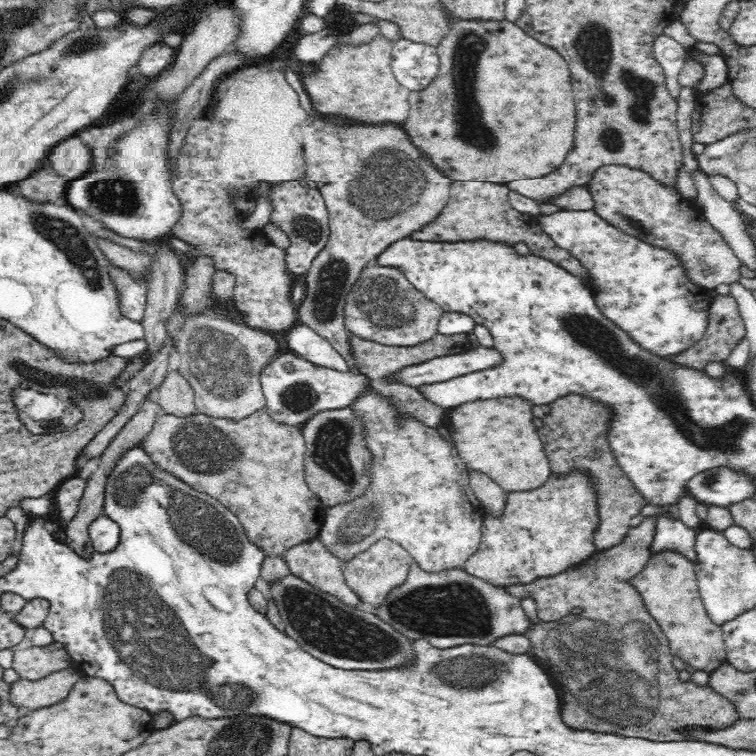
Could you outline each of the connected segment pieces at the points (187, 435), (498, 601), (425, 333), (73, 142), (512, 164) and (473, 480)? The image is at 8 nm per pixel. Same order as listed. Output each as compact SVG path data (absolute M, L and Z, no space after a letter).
M266 406L262 407L258 411L254 411L251 415L234 421L226 418L210 417L202 413L194 413L190 416L174 416L169 414L158 415L154 421L152 430L143 438L140 442L141 447L150 455L150 458L156 465L168 471L168 473L183 480L187 485L195 488L197 491L203 492L215 498L218 502L221 502L230 512L233 512L238 520L242 523L245 530L245 535L248 540L255 544L258 548L262 548L266 554L275 555L282 554L288 548L296 546L296 544L302 544L303 542L314 540L317 538L319 528L321 527L322 520L325 516L324 507L321 501L316 497L308 488L307 481L304 476L304 454L305 454L305 440L301 429L286 423L280 423L272 419L266 411Z
M416 562L409 566L405 581L388 593L380 608L372 611L411 641L423 639L442 649L464 644L490 646L504 636L525 634L532 626L521 601L503 587L476 578L461 568L426 572Z
M370 265L364 268L363 274L348 291L346 299L344 324L350 334L392 347L416 346L416 344L430 340L438 333L439 318L445 313L439 304L426 298L411 284L399 268L394 267Z
M74 136L63 140L51 149L49 156L50 166L57 174L67 181L78 180L90 171L93 164L92 150L82 139Z
M456 18L451 23L448 34L437 46L439 56L439 71L433 81L421 91L410 92L408 104L408 118L402 127L406 135L412 140L413 147L420 148L430 163L440 171L443 176L454 181L479 181L507 185L510 182L523 179L536 179L553 173L567 158L572 149L576 126L576 108L574 104L575 92L572 88L571 72L564 57L554 48L542 44L532 38L515 21L509 20L466 20Z
M469 469L469 483L472 493L484 507L485 514L501 515L507 492L487 474L472 469Z

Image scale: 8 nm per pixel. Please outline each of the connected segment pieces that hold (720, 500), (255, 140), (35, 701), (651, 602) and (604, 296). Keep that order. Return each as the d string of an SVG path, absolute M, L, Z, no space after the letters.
M712 468L700 472L687 482L689 493L702 504L727 507L729 504L751 499L755 491L755 482L731 468Z
M260 64L260 66L250 66L250 67L242 67L238 68L236 71L231 72L227 76L224 77L222 83L220 84L220 88L224 91L224 94L218 98L218 102L216 103L216 108L214 108L214 114L212 114L212 118L202 118L202 120L197 119L194 121L194 124L190 126L190 130L188 130L188 134L186 134L186 139L184 139L184 144L182 144L182 148L180 148L180 156L178 156L177 172L176 178L173 181L173 188L177 198L180 199L180 220L176 222L176 226L172 228L171 235L178 238L178 240L182 240L182 242L187 242L198 252L198 257L212 257L212 261L214 261L214 268L216 271L229 272L229 274L233 274L235 285L233 292L233 304L236 307L236 310L240 312L240 314L244 314L245 324L246 326L255 329L260 329L266 331L267 333L272 334L280 334L280 332L288 332L292 326L296 326L299 323L299 319L297 316L297 305L292 302L290 299L290 292L292 292L292 288L296 286L299 282L299 278L295 277L292 272L288 270L287 266L287 255L284 249L278 248L278 246L269 242L267 238L267 234L264 232L264 229L242 229L240 224L238 224L238 220L243 218L244 216L240 216L240 212L236 212L234 209L234 199L238 198L238 196L248 196L248 194L254 194L254 192L264 192L264 188L262 190L258 190L258 186L262 184L265 186L267 184L276 185L282 182L289 181L304 181L305 174L305 160L302 162L284 162L284 160L288 160L288 154L290 154L290 150L292 148L286 148L288 146L288 136L292 134L292 130L294 130L294 126L296 124L300 124L300 122L305 122L308 117L308 112L300 106L300 100L298 100L298 94L288 86L288 82L286 82L286 78L284 78L284 74L280 72L280 70L272 70L270 66L266 66L266 64Z
M65 669L37 681L18 679L10 683L10 700L24 713L64 700L80 680L72 669Z
M652 551L644 570L631 583L669 641L669 653L696 670L712 674L727 663L727 650L721 626L708 617L701 600L694 565L694 561L681 554Z
M594 209L558 210L548 216L538 214L534 217L554 243L586 267L594 283L592 294L598 308L620 329L626 331L642 349L663 357L676 356L696 345L696 341L705 333L712 302L707 296L709 289L700 288L685 275L676 255L624 234L619 228L600 218Z

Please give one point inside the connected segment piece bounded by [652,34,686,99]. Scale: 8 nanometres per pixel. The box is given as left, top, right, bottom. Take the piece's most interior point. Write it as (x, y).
(671, 56)

